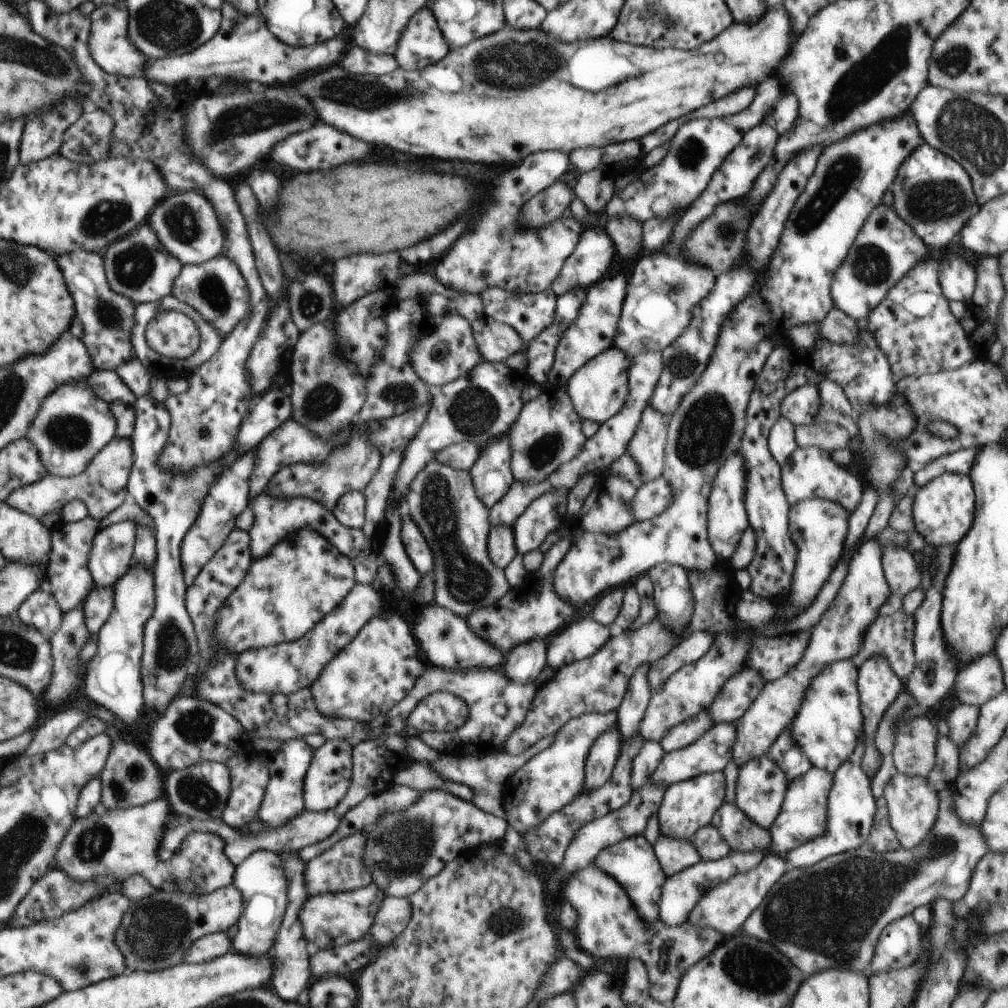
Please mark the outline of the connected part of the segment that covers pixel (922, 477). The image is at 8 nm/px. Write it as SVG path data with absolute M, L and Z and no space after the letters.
M982 447L956 450L952 454L946 454L946 456L940 456L940 458L932 460L932 463L925 465L923 470L913 472L915 484L920 487L926 486L930 480L934 480L936 476L945 473L955 473L962 476L970 475L980 450L982 450Z

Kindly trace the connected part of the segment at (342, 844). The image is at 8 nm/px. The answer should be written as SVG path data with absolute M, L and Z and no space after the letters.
M364 831L352 834L344 840L340 840L338 844L334 844L330 850L326 850L320 856L310 860L304 870L306 890L312 896L316 896L316 894L324 894L324 892L340 892L340 890L348 892L369 886L372 883L372 876L366 872L366 866L362 862L362 852L366 848L366 840L368 840L368 836Z

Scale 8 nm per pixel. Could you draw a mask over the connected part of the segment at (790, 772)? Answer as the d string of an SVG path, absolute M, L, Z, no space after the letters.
M788 726L780 732L780 736L774 740L774 744L769 749L769 754L770 758L778 764L778 767L782 768L782 772L786 774L789 782L798 776L803 776L813 767L808 756L794 742L792 726Z

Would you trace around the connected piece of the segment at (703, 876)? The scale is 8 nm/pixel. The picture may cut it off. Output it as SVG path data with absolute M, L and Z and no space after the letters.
M762 848L752 850L752 852L732 851L728 852L724 858L719 860L703 860L698 864L684 868L682 872L668 876L664 887L661 891L661 900L659 901L660 920L666 926L682 925L690 917L690 912L694 910L696 904L705 896L705 893L715 888L722 881L729 880L738 873L748 872L754 866L758 866L762 862L767 853Z

